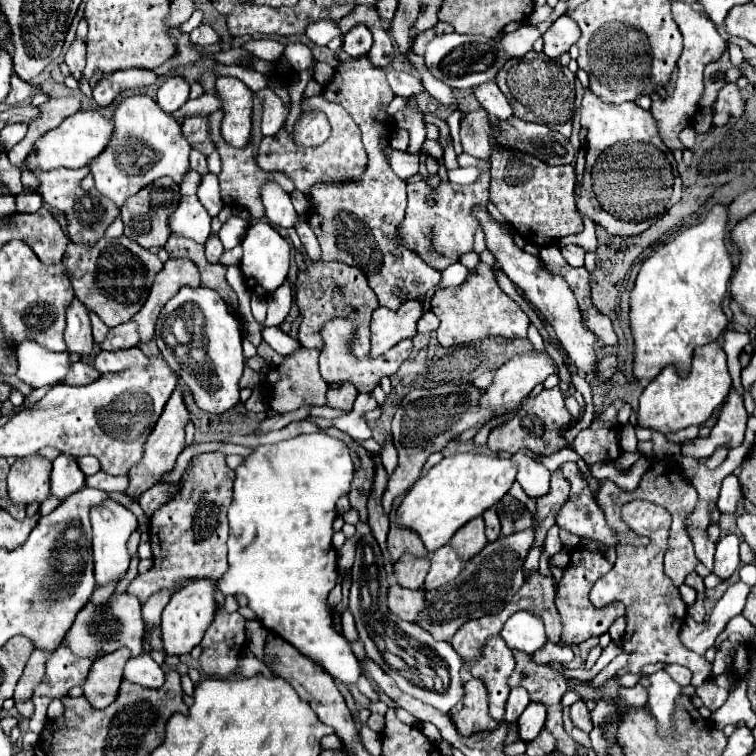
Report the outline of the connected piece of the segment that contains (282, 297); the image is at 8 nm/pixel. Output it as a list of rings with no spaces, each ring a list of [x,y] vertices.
[[[287,279],[275,293],[269,295],[269,311],[263,325],[279,327],[291,309],[291,301],[293,301],[293,287],[291,287],[291,281]]]

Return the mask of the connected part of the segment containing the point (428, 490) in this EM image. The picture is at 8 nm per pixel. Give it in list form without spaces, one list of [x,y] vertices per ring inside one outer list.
[[[455,453],[443,457],[407,491],[397,509],[395,521],[399,527],[415,531],[429,553],[433,553],[449,543],[459,527],[493,507],[509,491],[515,475],[517,465],[511,459],[487,457],[481,453]]]

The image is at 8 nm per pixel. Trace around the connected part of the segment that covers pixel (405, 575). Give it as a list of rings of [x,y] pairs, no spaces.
[[[403,557],[393,565],[395,581],[405,589],[421,589],[429,571],[429,557]]]

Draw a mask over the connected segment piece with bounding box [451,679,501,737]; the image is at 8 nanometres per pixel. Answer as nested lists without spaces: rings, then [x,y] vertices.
[[[471,679],[465,683],[463,709],[451,715],[451,719],[453,719],[453,725],[457,727],[457,733],[463,737],[469,737],[481,731],[493,731],[501,725],[497,719],[489,715],[485,685],[477,679]]]

